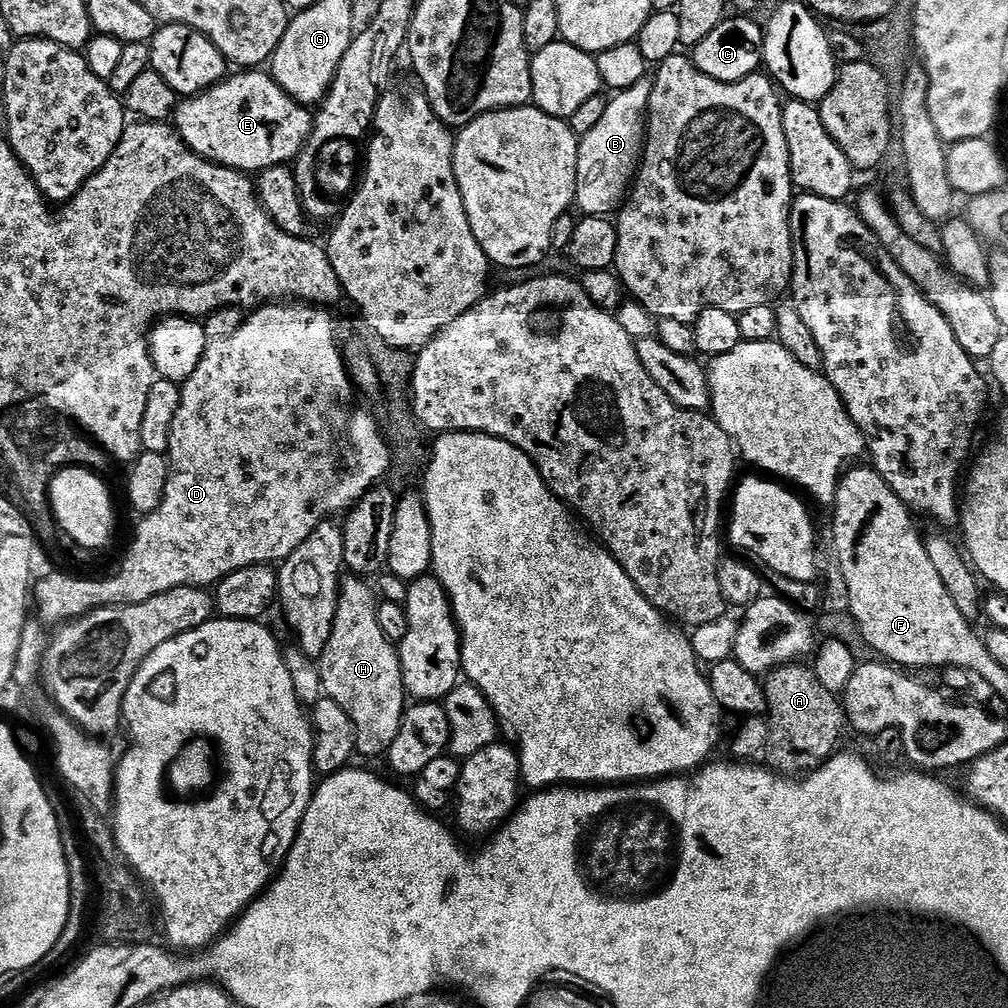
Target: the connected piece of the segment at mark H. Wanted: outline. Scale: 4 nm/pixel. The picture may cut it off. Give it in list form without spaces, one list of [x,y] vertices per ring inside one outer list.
[[[348,575],[341,579],[340,593],[336,599],[334,624],[330,630],[330,642],[326,642],[326,650],[318,657],[318,667],[324,687],[323,695],[329,700],[338,702],[338,706],[342,706],[342,710],[346,710],[346,714],[354,722],[356,752],[364,756],[383,757],[400,729],[406,707],[406,693],[400,653],[397,645],[388,640],[386,634],[382,634],[382,626],[378,626],[377,607],[378,596],[369,581],[367,584],[356,576]]]

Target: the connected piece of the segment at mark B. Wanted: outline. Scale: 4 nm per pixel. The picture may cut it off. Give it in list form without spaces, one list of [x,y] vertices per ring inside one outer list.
[[[643,78],[634,86],[619,89],[604,108],[596,125],[579,137],[578,166],[576,167],[575,207],[585,216],[607,217],[621,207],[638,171],[646,135],[646,113],[652,80]]]

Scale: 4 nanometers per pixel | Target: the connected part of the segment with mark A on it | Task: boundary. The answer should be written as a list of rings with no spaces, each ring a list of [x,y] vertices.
[[[800,662],[783,664],[763,677],[764,697],[768,703],[766,721],[768,740],[762,751],[767,767],[777,774],[807,774],[833,755],[840,740],[840,727],[846,717],[837,693],[818,682],[811,667]]]

